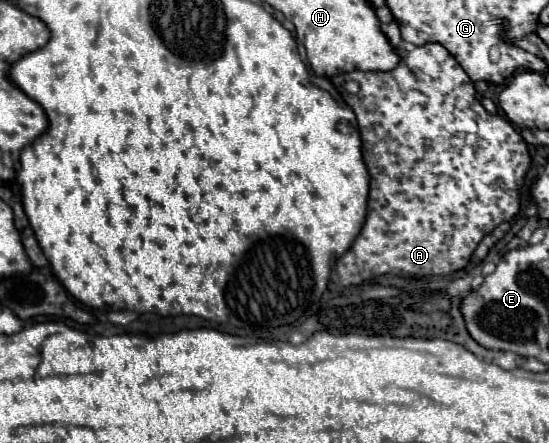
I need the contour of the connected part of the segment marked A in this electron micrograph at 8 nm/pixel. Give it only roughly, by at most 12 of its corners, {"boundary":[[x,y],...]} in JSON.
{"boundary":[[441,44],[331,78],[371,178],[331,280],[467,266],[527,144]]}

